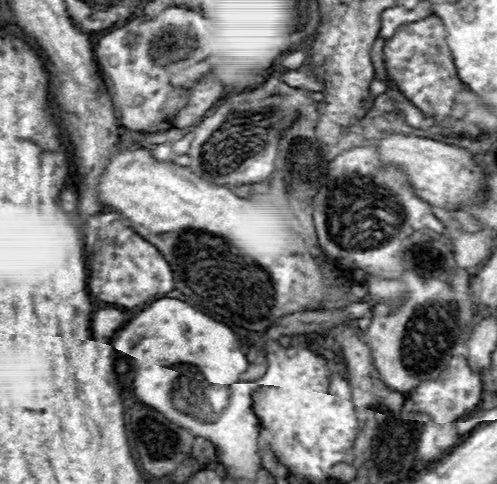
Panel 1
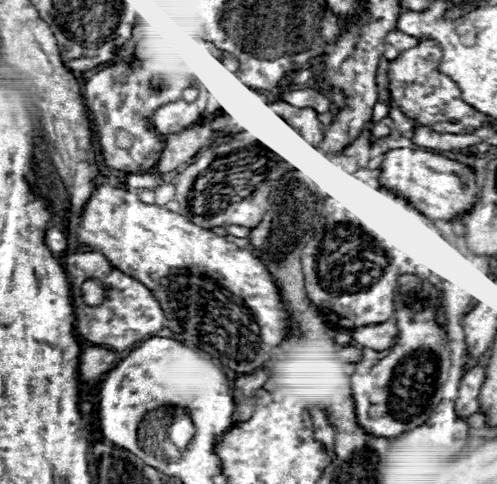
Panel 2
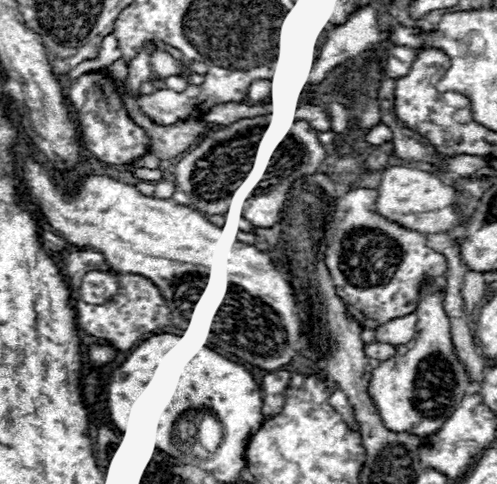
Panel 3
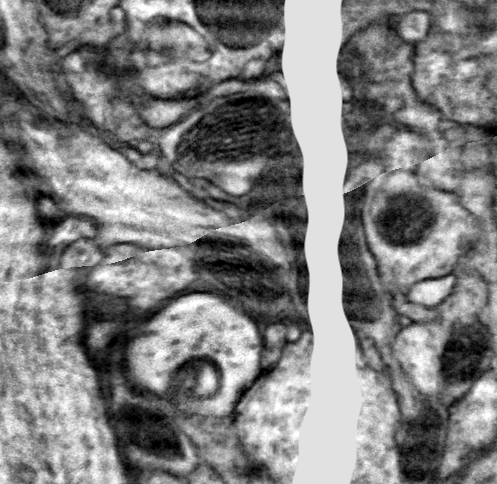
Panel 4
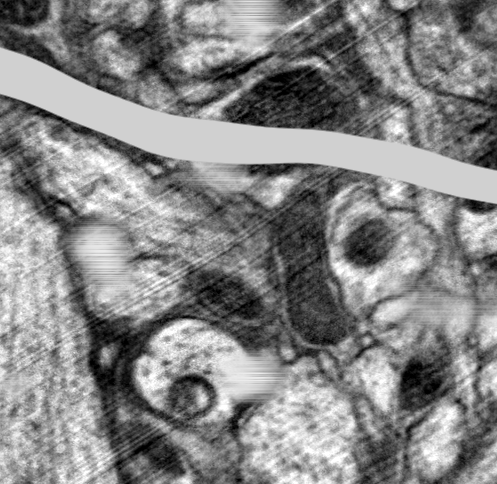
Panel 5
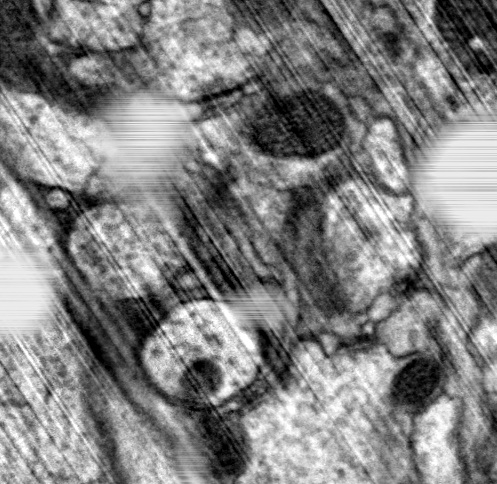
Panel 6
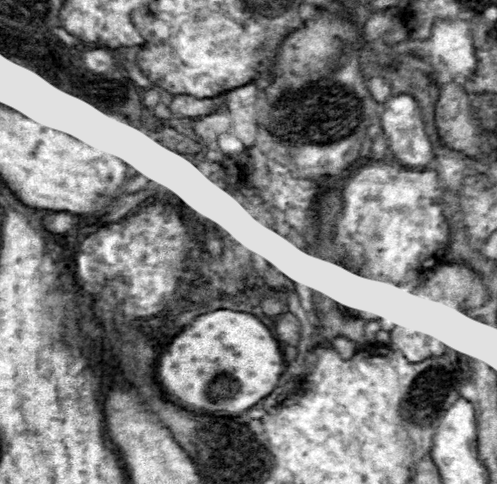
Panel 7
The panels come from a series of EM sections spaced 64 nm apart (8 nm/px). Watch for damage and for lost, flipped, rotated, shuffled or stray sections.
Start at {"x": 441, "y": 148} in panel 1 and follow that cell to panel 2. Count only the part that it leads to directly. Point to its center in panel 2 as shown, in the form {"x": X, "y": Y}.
{"x": 443, "y": 188}

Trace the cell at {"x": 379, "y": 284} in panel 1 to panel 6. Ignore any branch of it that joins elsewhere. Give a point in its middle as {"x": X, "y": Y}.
{"x": 378, "y": 312}

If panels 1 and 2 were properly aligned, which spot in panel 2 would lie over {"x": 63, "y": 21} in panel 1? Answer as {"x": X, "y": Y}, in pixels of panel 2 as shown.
{"x": 54, "y": 59}

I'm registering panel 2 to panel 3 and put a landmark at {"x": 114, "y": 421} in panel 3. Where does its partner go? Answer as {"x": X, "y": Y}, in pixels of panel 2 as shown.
{"x": 109, "y": 428}

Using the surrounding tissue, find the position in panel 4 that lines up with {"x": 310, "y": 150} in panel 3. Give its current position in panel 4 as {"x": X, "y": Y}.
{"x": 282, "y": 119}

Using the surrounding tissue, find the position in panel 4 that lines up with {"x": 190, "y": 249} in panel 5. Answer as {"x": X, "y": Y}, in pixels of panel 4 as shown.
{"x": 164, "y": 232}

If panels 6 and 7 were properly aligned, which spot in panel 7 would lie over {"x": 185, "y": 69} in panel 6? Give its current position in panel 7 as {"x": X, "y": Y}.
{"x": 197, "y": 67}

